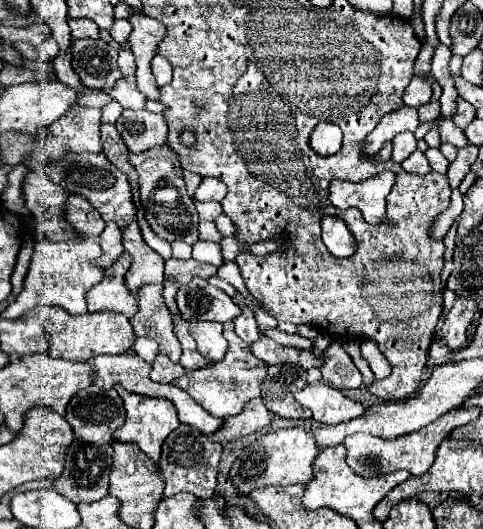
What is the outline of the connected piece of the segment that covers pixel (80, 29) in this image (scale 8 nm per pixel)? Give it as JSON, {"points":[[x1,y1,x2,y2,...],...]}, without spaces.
{"points":[[69,20,69,26,71,26,71,34,73,38,99,38,99,26,95,26,95,22,91,20,75,20,71,22]]}

